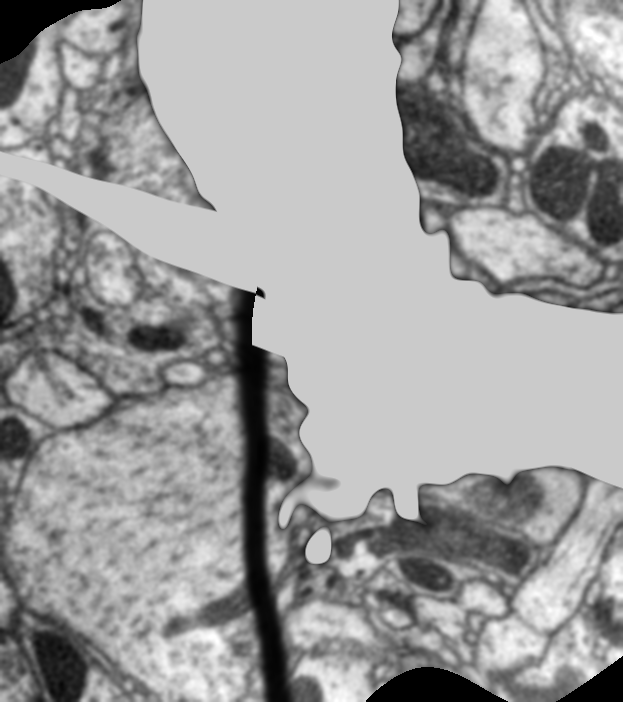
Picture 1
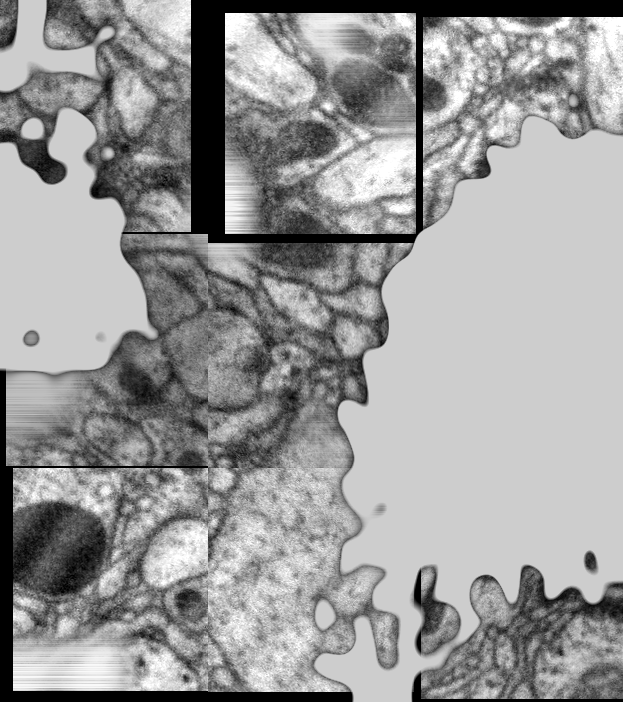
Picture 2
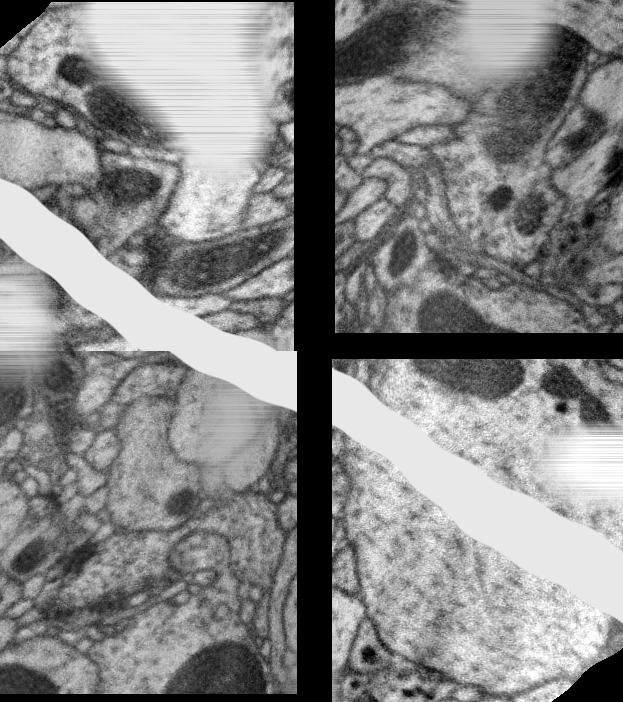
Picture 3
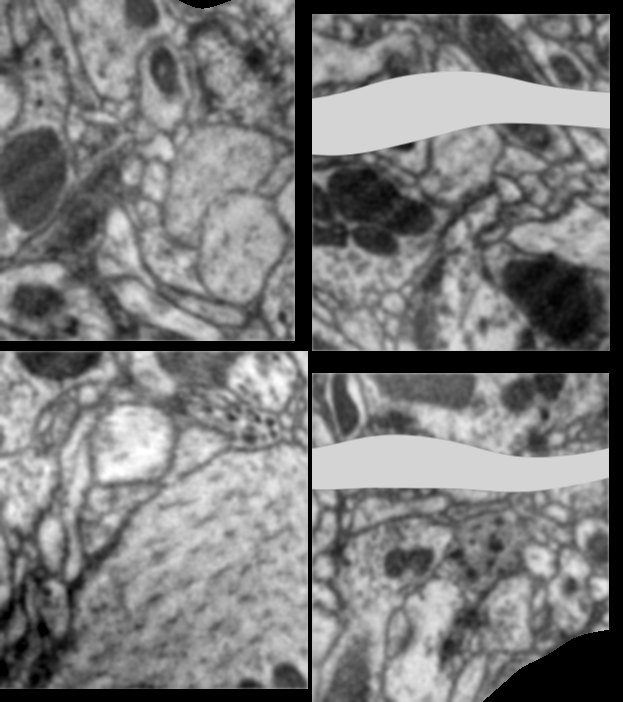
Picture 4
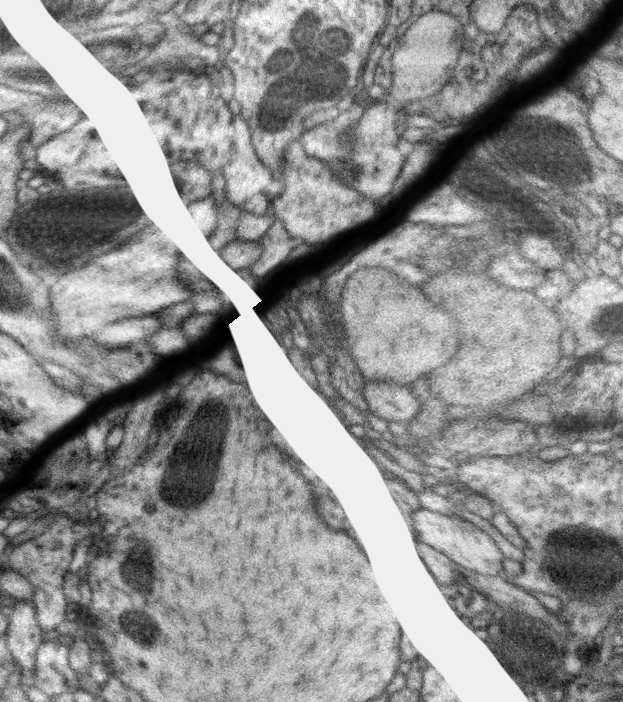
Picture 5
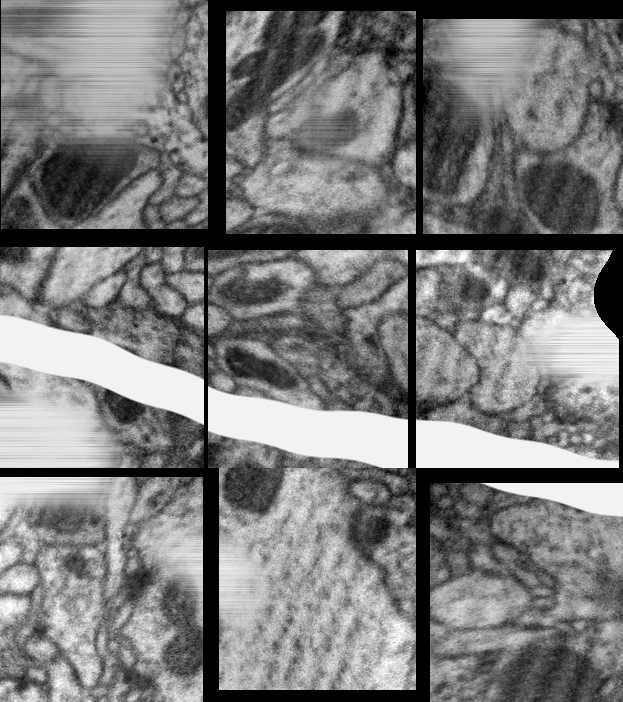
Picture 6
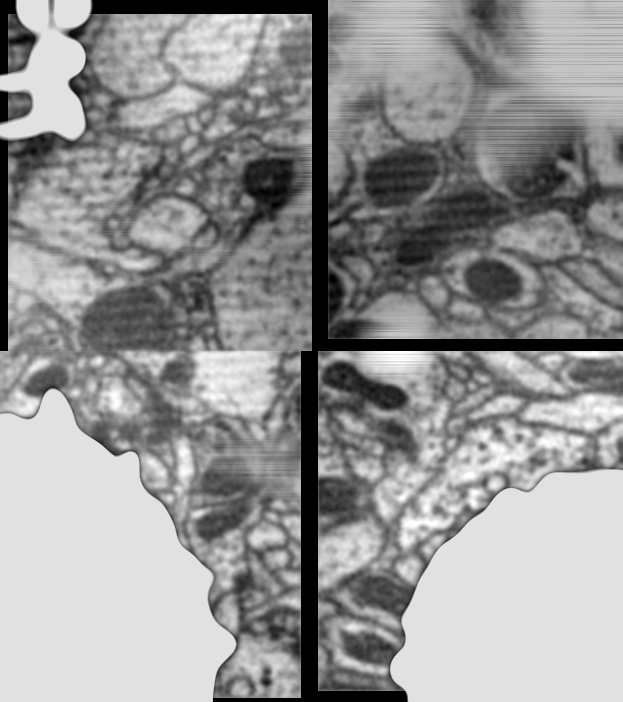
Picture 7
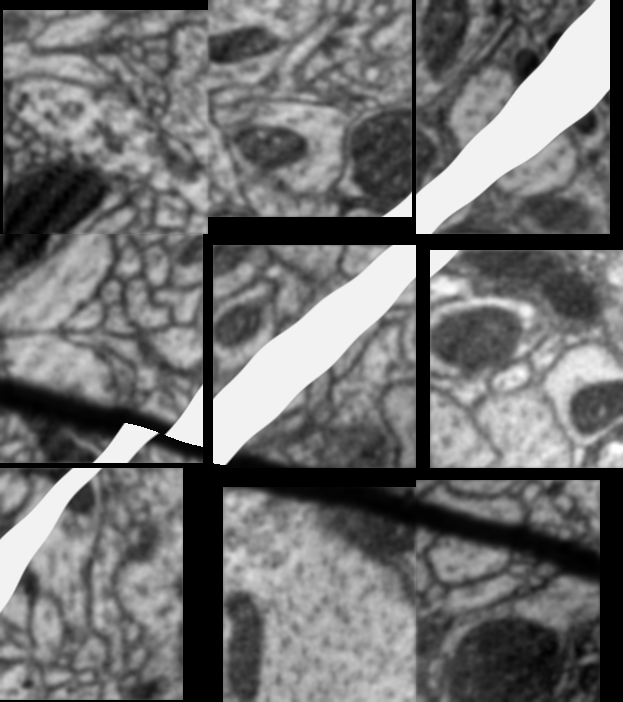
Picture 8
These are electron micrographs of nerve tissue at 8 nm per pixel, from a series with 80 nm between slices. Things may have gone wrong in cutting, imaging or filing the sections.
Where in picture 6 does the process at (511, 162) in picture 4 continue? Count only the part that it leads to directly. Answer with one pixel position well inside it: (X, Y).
(234, 213)

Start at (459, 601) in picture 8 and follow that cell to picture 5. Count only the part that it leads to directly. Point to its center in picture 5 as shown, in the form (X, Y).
(585, 525)

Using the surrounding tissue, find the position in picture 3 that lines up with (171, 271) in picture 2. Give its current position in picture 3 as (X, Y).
(127, 393)

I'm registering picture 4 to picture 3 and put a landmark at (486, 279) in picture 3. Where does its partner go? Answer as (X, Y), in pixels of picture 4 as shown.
(417, 494)

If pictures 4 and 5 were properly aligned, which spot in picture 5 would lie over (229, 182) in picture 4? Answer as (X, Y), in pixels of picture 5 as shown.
(473, 345)

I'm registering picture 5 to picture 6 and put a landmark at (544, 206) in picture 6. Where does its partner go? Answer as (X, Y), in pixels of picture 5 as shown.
(525, 158)

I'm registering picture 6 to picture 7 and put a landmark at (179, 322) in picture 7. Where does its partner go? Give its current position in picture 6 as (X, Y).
(466, 700)

